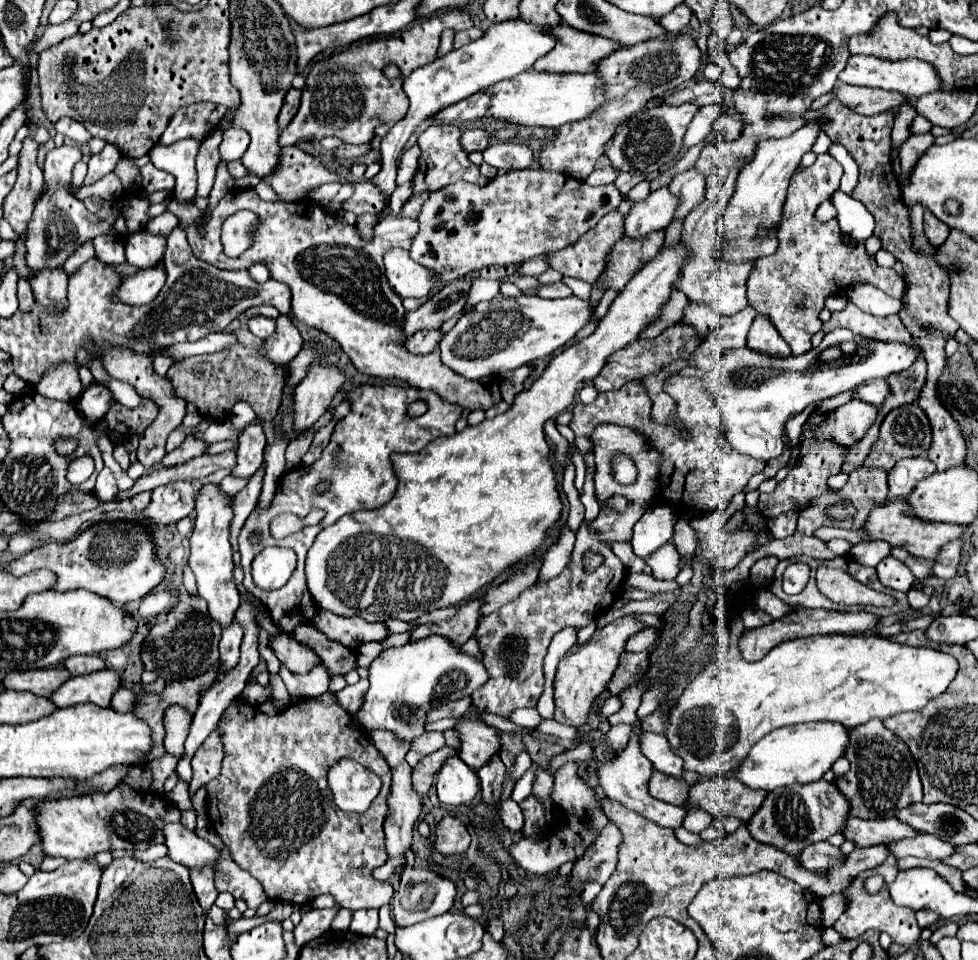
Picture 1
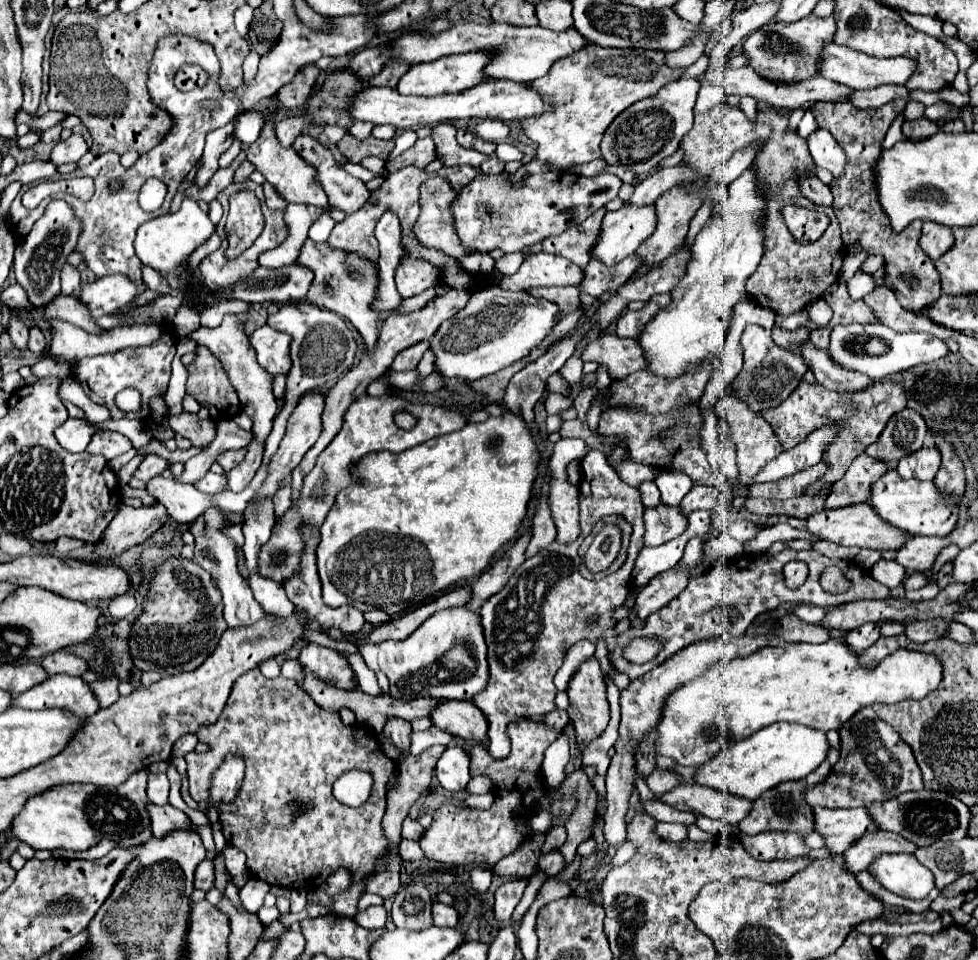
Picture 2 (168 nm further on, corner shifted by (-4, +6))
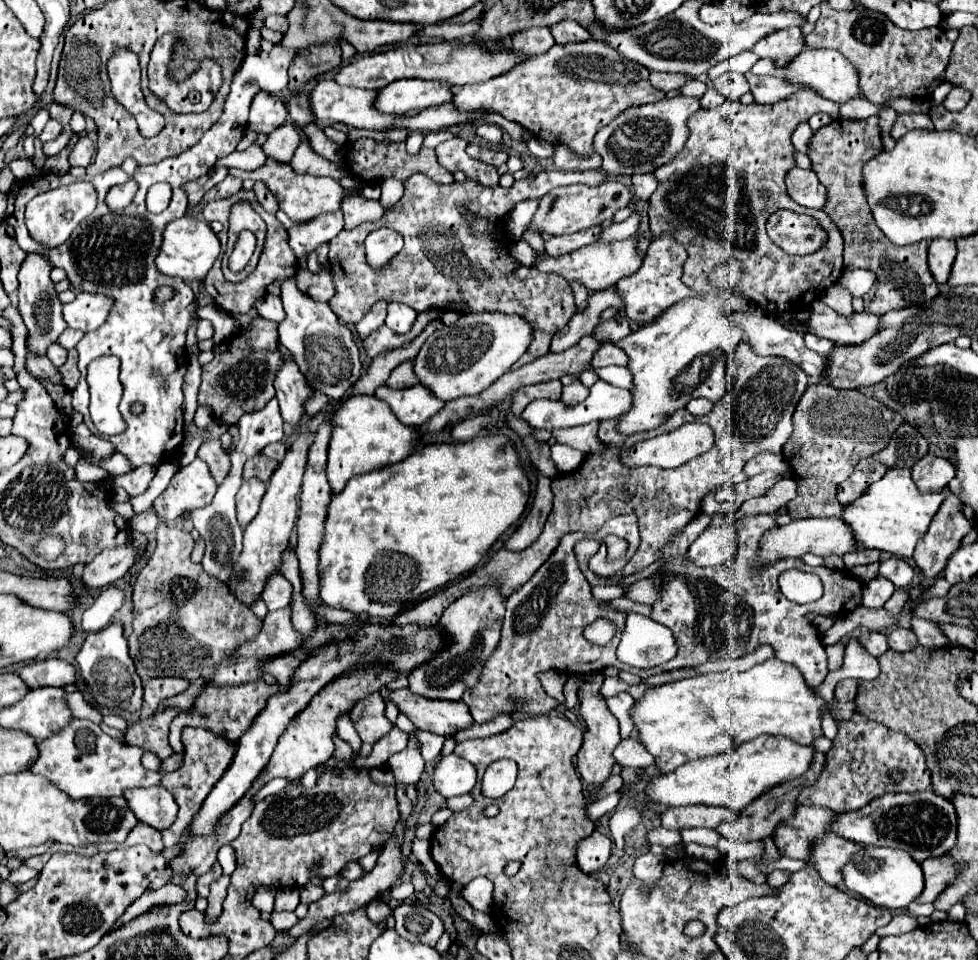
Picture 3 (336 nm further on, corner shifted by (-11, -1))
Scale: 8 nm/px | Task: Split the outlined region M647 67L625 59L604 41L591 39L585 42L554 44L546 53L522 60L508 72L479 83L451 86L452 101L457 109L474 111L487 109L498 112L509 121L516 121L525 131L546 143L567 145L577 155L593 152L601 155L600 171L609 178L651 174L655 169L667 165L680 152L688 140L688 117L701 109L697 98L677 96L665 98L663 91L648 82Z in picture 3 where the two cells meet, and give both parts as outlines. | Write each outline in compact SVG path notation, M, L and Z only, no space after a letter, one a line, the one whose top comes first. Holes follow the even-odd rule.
M591 39L585 42L554 44L546 53L522 60L508 72L479 83L451 86L452 101L457 109L474 111L487 109L498 112L509 121L516 121L525 131L546 143L567 145L577 155L585 156L595 152L593 139L599 129L605 127L625 109L665 99L665 94L648 82L650 70L647 67L625 59L625 57L604 41Z
M677 96L661 99L637 107L625 109L608 125L599 129L593 139L595 152L602 158L600 171L609 178L651 174L655 169L667 165L680 152L688 140L688 117L701 109L697 98Z

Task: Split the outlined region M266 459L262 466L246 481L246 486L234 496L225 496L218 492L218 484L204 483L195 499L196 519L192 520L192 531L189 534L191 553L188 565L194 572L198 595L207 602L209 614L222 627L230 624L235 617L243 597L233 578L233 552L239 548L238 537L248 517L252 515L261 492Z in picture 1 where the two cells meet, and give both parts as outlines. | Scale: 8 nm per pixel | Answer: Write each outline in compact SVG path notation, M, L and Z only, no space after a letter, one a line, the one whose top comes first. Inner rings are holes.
M263 459L262 466L250 476L246 481L246 486L230 497L230 509L233 512L233 519L230 524L230 544L233 551L239 548L238 537L245 525L248 517L252 515L257 505L257 499L261 492L264 474L266 468L266 459Z
M204 483L195 499L196 519L192 520L192 531L189 534L191 553L188 565L194 572L198 595L207 602L209 614L222 627L230 624L235 617L243 597L233 578L233 550L230 544L230 524L233 512L230 509L230 496L218 492L218 484Z

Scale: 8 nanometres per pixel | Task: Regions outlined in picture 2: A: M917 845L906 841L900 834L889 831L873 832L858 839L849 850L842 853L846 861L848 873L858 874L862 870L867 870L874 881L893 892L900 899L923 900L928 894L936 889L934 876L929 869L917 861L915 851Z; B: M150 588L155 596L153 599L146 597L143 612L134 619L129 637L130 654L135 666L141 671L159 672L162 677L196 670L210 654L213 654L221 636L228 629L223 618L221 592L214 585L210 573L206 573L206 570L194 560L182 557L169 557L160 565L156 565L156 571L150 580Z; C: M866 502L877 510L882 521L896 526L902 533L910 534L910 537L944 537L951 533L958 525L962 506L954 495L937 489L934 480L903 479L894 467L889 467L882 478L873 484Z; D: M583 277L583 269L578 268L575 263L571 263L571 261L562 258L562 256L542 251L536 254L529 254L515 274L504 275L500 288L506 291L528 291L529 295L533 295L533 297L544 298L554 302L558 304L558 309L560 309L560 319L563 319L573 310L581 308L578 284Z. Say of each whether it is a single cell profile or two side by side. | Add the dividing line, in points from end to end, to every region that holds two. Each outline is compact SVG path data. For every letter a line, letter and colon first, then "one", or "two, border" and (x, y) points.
A: two, border (914, 855), (906, 852), (880, 854), (866, 869)
B: one
C: one
D: two, border (577, 285), (537, 286), (531, 287), (528, 291)

